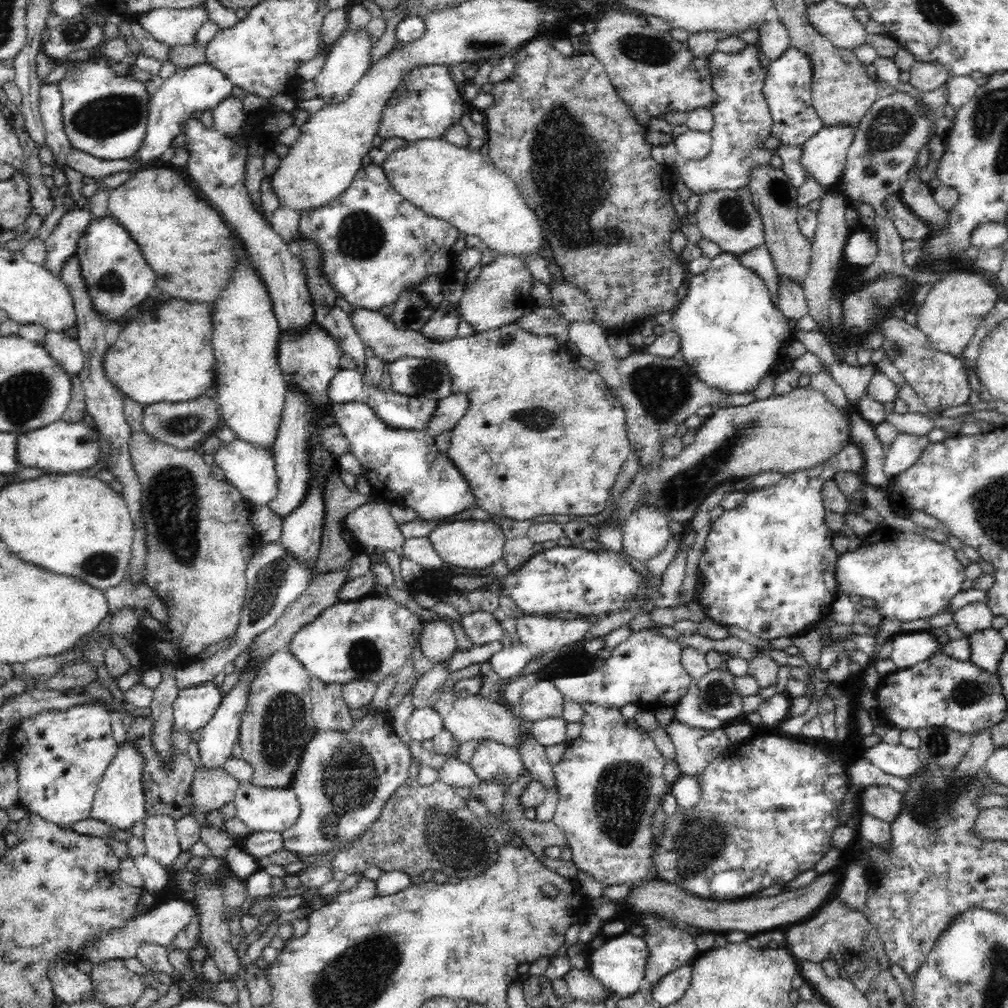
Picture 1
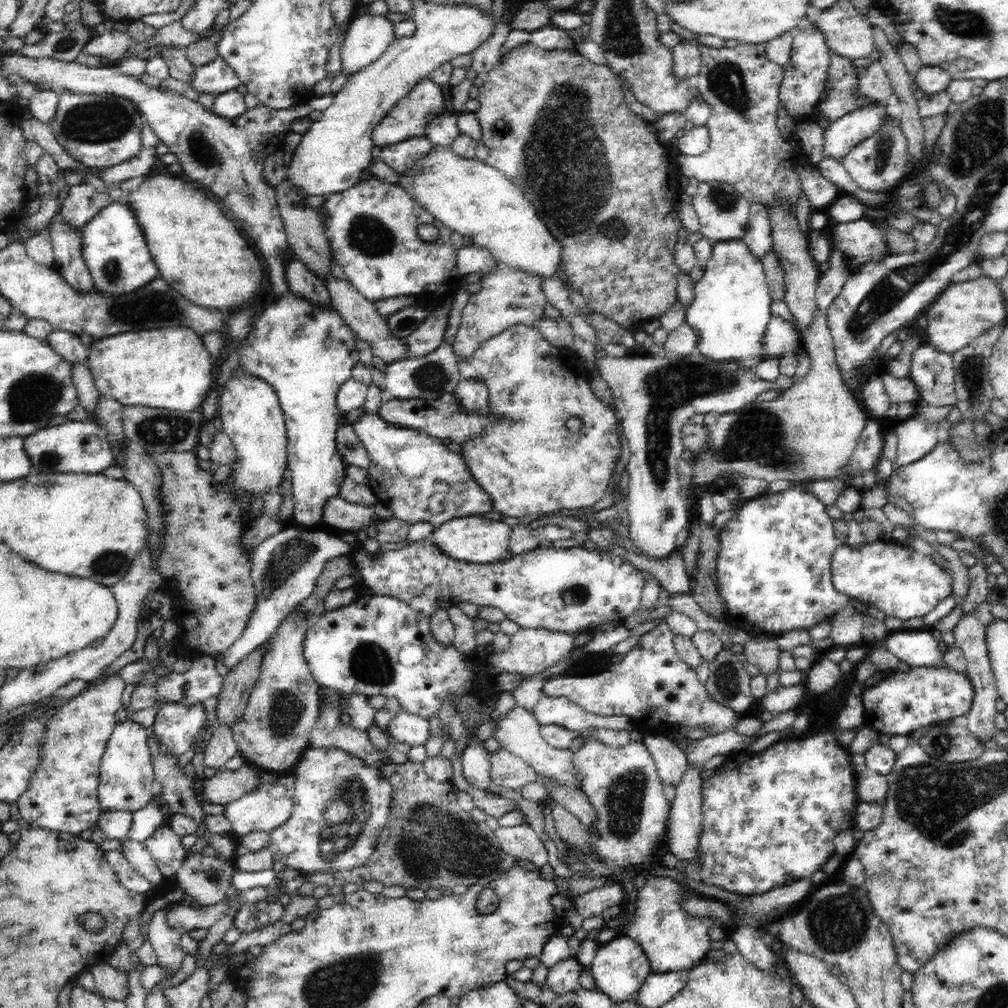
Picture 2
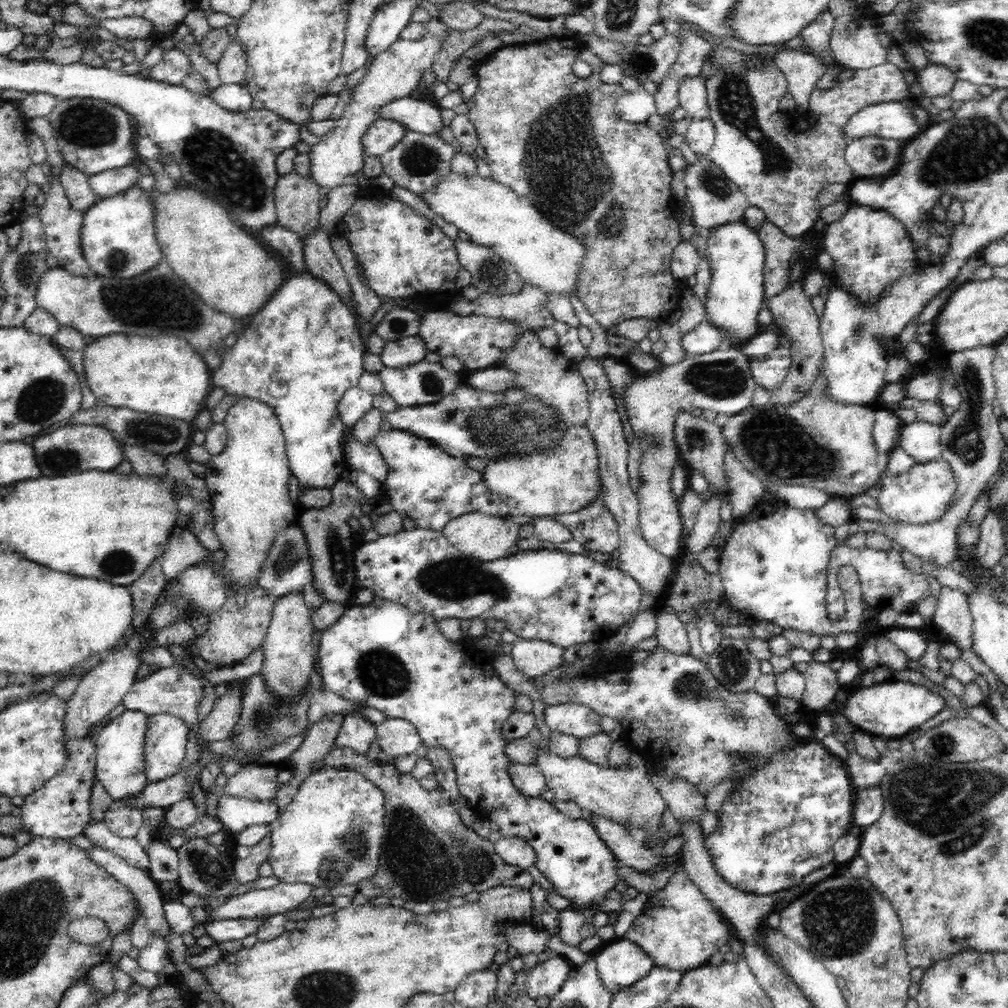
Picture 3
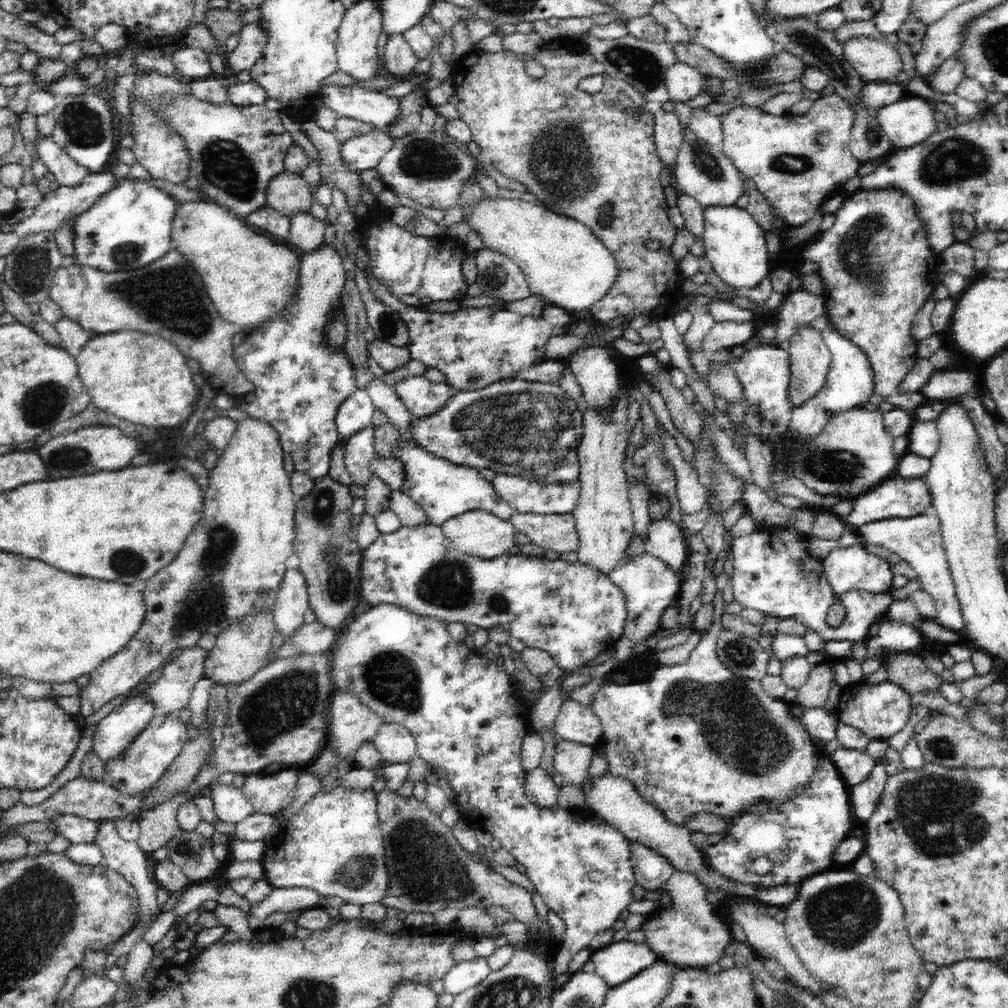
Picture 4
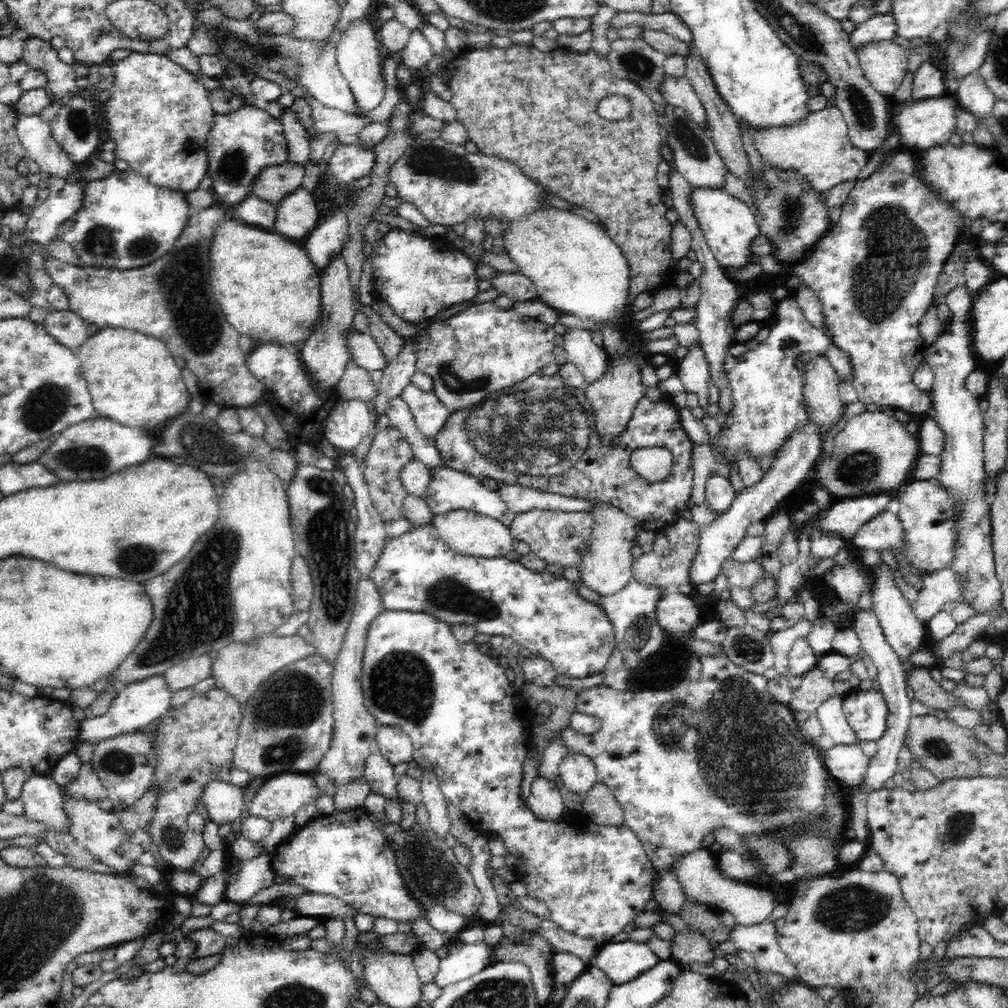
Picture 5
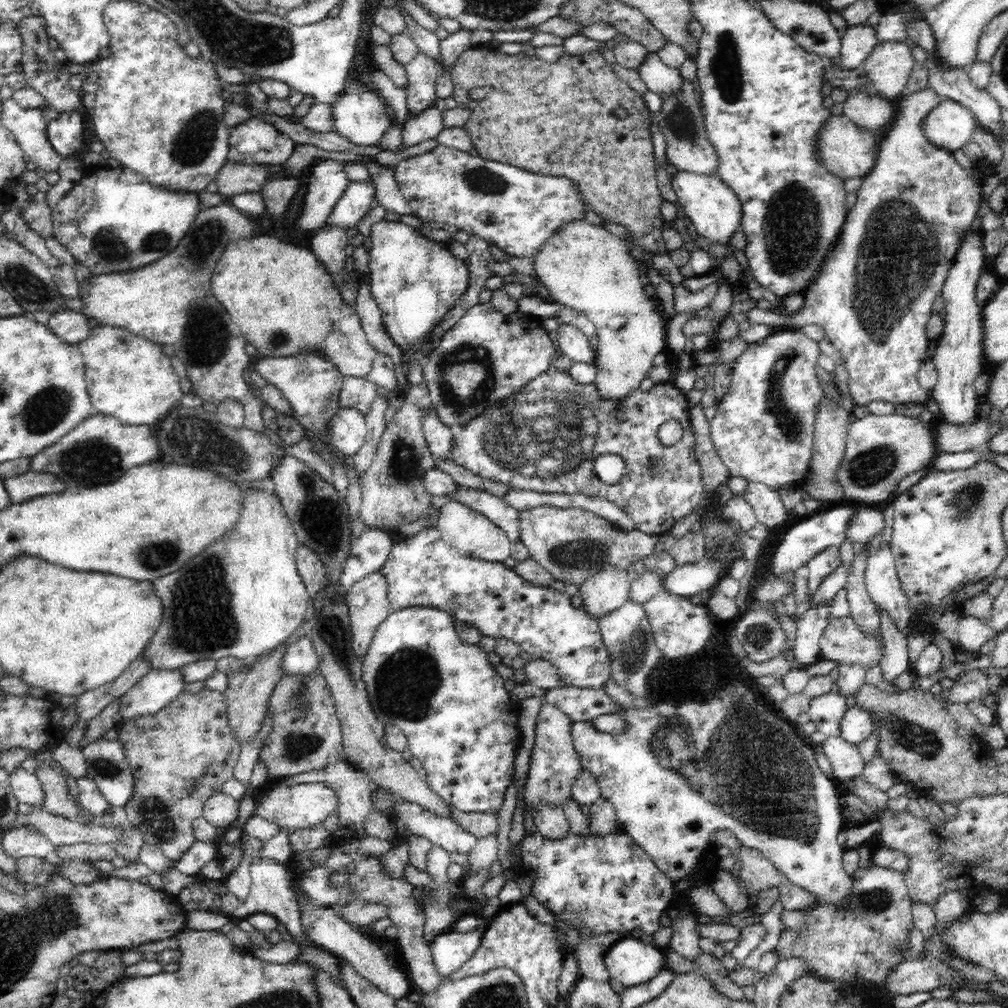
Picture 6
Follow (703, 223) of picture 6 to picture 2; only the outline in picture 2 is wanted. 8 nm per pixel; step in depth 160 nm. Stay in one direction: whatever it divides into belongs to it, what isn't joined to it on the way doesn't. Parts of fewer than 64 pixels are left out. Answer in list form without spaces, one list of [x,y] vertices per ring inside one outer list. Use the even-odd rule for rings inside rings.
[[[744,239],[713,243],[713,251],[704,275],[694,284],[694,300],[685,309],[685,322],[697,331],[695,351],[716,362],[736,363],[738,367],[754,369],[758,362],[765,359],[761,342],[772,318],[772,301],[762,261],[750,252]]]

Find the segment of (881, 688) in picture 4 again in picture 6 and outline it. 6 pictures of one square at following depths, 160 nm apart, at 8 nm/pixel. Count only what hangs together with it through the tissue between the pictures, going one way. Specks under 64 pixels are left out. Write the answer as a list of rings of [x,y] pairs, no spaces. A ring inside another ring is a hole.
[[[862,705],[847,707],[840,723],[840,737],[850,744],[862,744],[874,730],[872,723],[871,713]]]

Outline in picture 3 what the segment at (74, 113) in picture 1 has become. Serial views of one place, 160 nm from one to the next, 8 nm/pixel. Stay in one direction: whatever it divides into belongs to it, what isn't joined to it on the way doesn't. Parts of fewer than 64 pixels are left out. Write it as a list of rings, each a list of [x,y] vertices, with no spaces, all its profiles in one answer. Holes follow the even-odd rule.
[[[75,97],[60,100],[46,119],[54,129],[59,151],[66,162],[84,174],[95,175],[134,164],[138,160],[132,138],[134,118],[119,106],[102,100]]]

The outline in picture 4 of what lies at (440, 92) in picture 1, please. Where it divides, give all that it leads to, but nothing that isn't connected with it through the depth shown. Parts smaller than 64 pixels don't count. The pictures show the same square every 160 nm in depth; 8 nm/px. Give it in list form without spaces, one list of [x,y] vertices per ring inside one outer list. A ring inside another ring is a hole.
[[[374,128],[373,132],[356,136],[341,143],[340,154],[345,167],[352,172],[376,168],[395,141],[387,130]]]

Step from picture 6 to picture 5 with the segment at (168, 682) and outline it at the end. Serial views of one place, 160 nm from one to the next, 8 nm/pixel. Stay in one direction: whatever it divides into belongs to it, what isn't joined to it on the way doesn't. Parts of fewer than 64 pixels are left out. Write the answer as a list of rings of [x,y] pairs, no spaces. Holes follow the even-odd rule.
[[[157,675],[120,688],[105,714],[85,718],[81,721],[79,740],[97,745],[106,739],[114,739],[117,736],[137,732],[139,728],[154,722],[156,718],[160,718],[165,712],[168,712],[171,707],[170,702],[173,694],[166,683],[166,678],[163,675]]]

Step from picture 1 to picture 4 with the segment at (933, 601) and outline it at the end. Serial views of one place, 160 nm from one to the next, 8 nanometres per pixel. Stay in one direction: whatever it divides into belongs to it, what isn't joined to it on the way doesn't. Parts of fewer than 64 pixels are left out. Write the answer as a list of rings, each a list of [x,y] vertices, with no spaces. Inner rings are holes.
[[[860,543],[851,545],[848,547],[834,548],[832,552],[824,558],[824,576],[832,585],[833,592],[837,596],[837,600],[833,603],[833,606],[829,609],[826,623],[830,627],[838,627],[839,624],[846,618],[846,611],[844,607],[840,605],[840,597],[850,590],[864,590],[873,594],[891,594],[892,592],[892,579],[894,574],[892,573],[892,566],[888,560],[883,560],[869,554]]]

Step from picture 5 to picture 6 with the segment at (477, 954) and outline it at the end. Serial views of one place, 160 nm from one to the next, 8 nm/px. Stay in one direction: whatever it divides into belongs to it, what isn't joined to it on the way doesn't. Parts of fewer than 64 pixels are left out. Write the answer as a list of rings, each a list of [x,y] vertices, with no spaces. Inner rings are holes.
[[[452,928],[431,940],[431,955],[438,975],[448,980],[480,946],[483,933],[477,928],[469,933],[460,933]]]

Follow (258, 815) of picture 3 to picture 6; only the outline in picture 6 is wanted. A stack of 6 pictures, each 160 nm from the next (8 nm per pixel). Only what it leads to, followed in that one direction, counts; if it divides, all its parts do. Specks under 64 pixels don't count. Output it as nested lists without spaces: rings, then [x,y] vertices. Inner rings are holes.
[[[225,790],[212,794],[205,800],[203,818],[216,828],[232,824],[239,816],[239,801],[236,801]]]

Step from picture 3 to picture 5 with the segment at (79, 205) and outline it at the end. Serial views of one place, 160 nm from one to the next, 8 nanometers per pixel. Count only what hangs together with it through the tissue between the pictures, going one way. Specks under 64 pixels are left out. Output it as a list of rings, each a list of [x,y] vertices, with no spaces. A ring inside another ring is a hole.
[[[18,113],[16,133],[27,155],[38,163],[41,172],[67,180],[72,173],[80,173],[80,165],[72,162],[51,134],[51,124],[38,114],[26,116]]]

